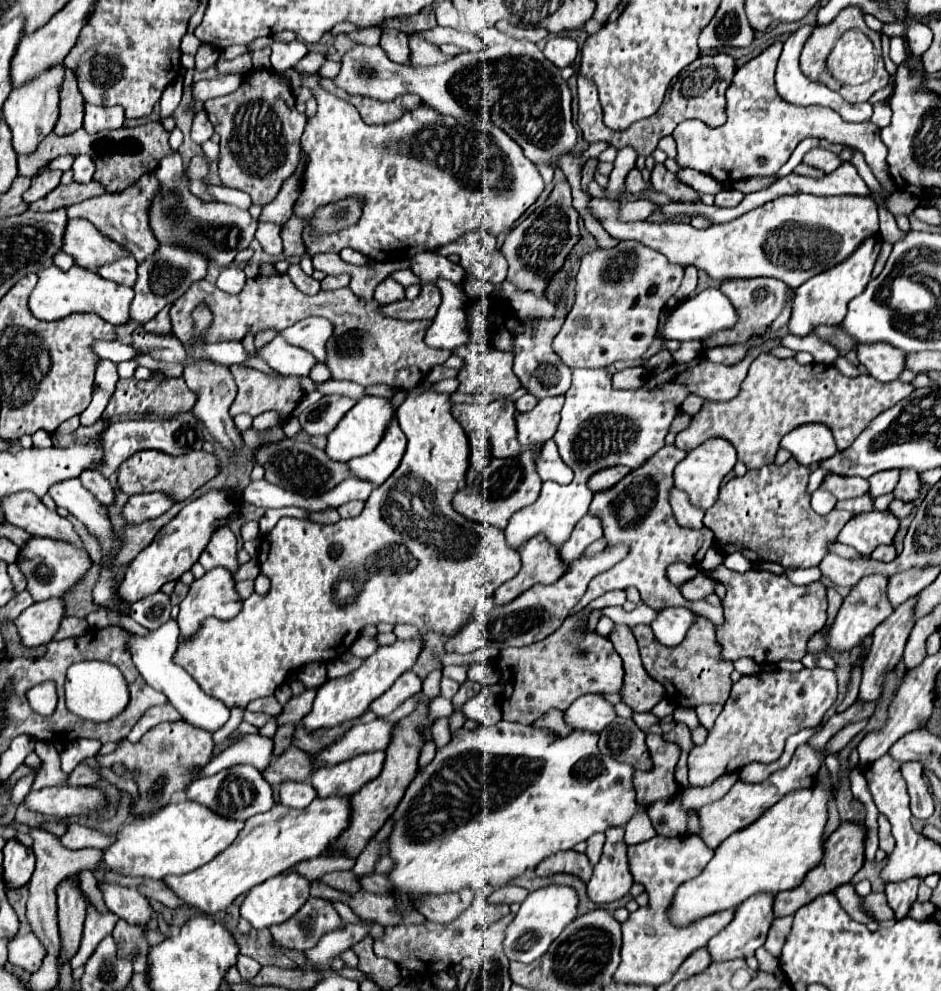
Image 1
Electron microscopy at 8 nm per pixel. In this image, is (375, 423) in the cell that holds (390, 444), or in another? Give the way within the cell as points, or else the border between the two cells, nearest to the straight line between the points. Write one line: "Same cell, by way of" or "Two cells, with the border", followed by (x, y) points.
Two cells, with the border (347, 463), (351, 462), (352, 458), (371, 454), (384, 437), (389, 421), (392, 421), (396, 415)

